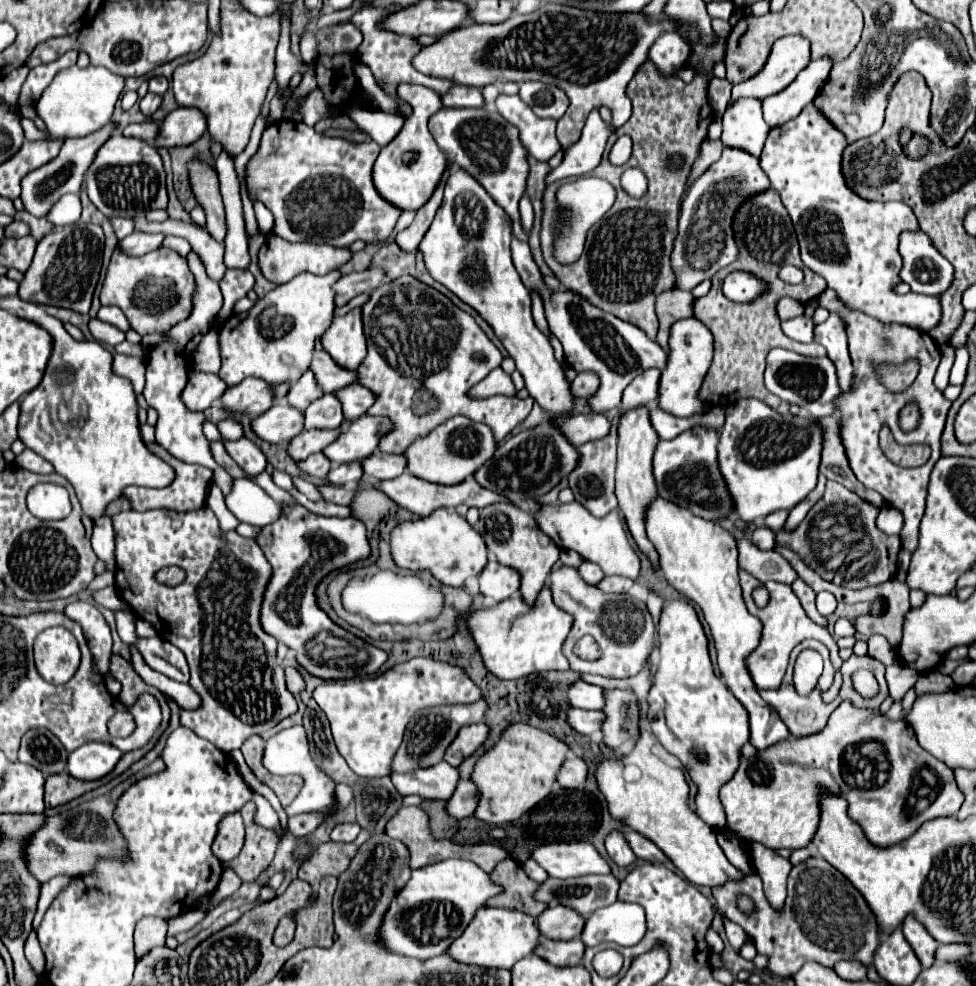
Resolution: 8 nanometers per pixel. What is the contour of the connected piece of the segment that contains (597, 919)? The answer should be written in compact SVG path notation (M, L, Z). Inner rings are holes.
M615 902L605 906L585 920L581 942L597 946L601 942L615 942L619 946L635 946L645 936L645 912L637 904Z

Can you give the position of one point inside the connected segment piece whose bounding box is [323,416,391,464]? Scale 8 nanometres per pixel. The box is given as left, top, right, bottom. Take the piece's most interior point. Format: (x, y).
(360, 439)

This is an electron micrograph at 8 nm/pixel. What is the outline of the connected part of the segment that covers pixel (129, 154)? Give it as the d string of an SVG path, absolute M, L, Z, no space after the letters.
M113 134L97 152L97 158L87 170L85 190L95 208L109 218L123 216L135 220L143 218L149 210L167 208L165 170L157 148L137 138L125 138L121 134Z

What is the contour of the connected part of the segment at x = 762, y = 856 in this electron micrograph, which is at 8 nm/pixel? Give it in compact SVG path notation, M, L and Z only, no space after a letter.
M755 844L753 850L749 850L749 856L751 856L751 864L755 872L763 880L763 890L765 890L769 904L777 912L781 912L781 908L785 906L785 898L787 898L785 882L791 870L791 862L777 856L771 848L765 848L761 844Z

